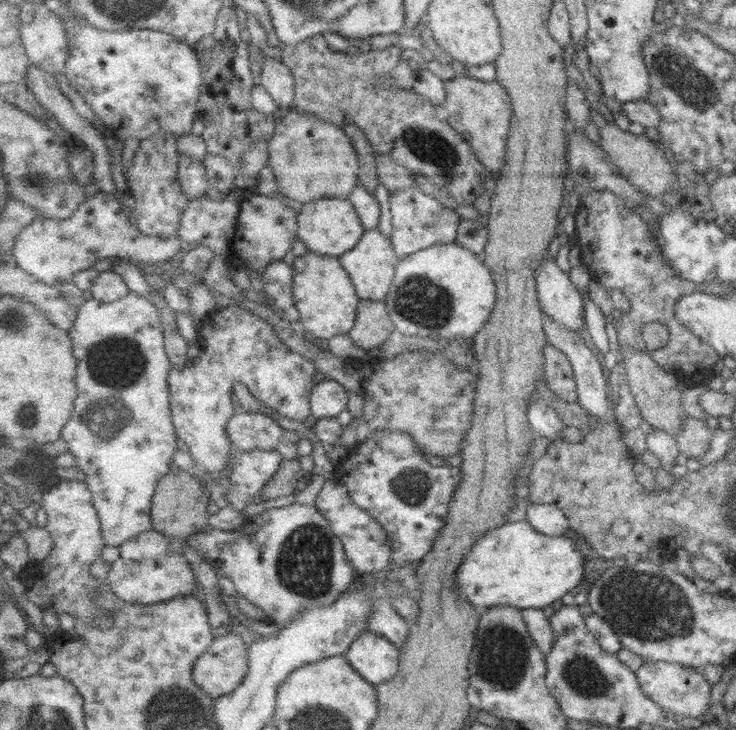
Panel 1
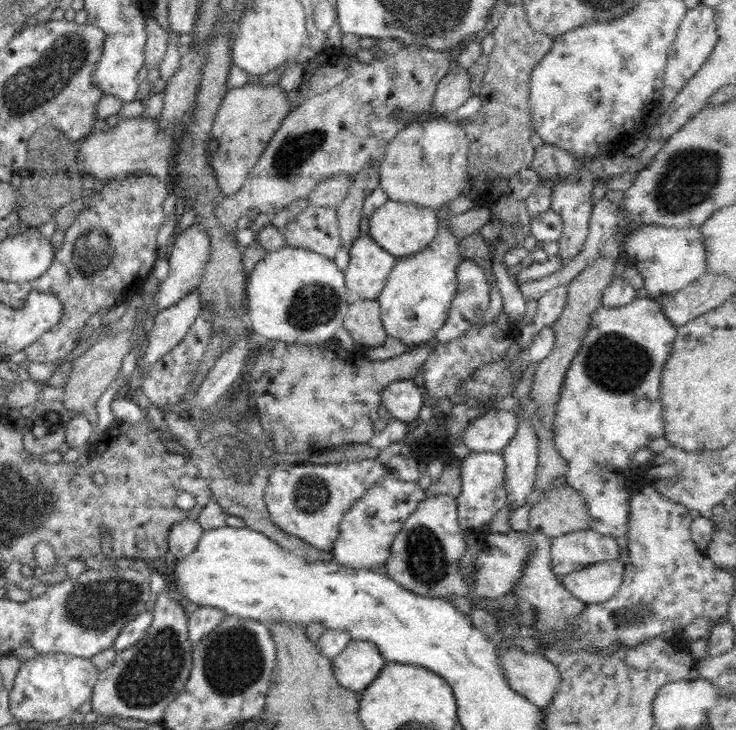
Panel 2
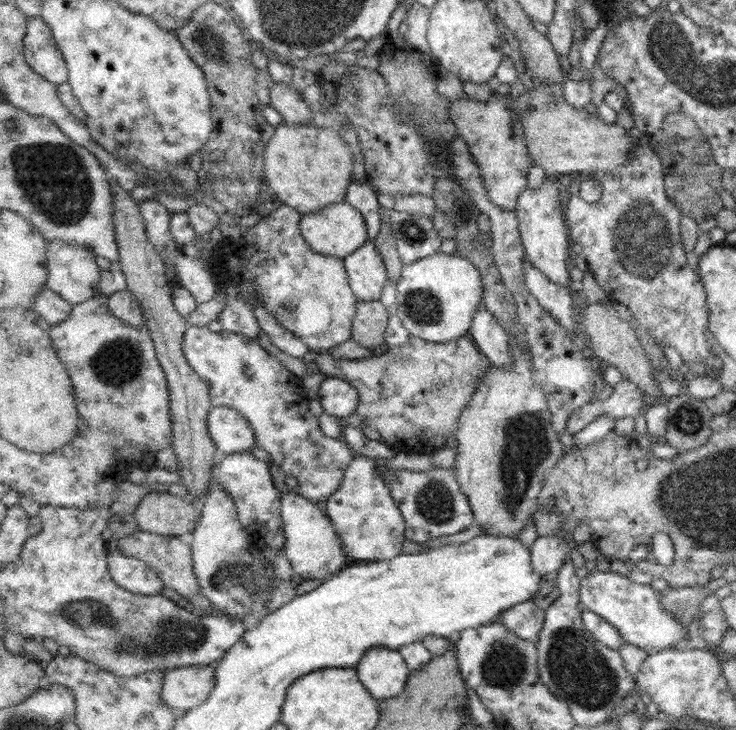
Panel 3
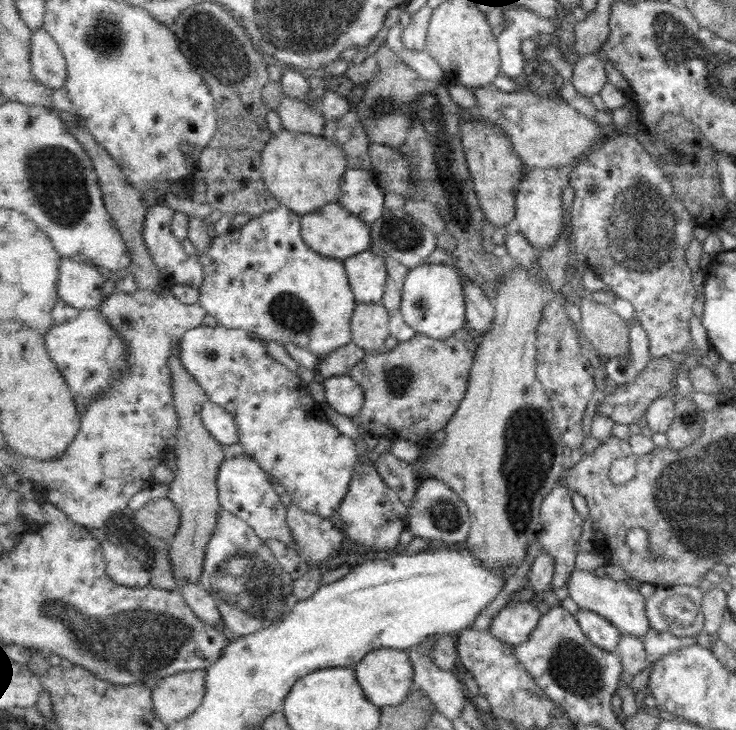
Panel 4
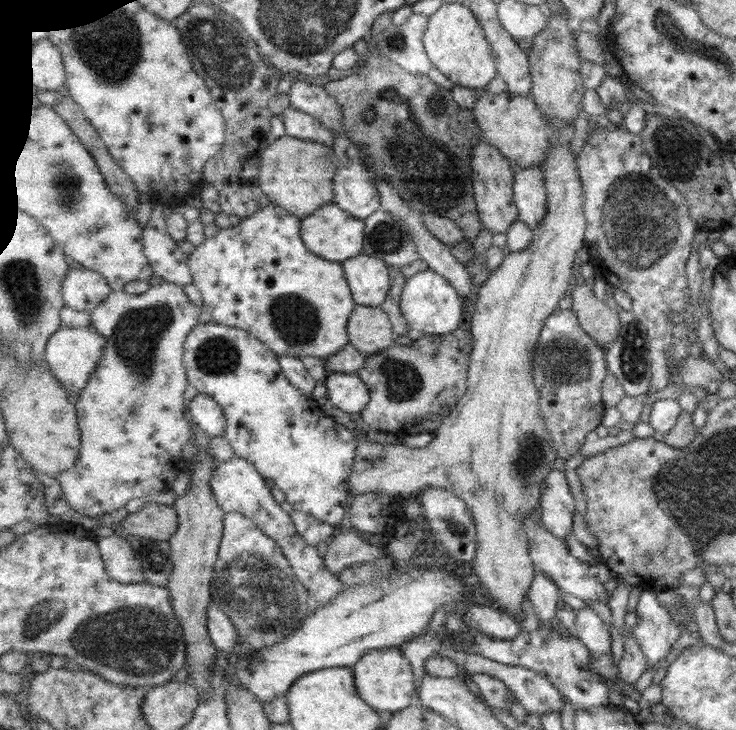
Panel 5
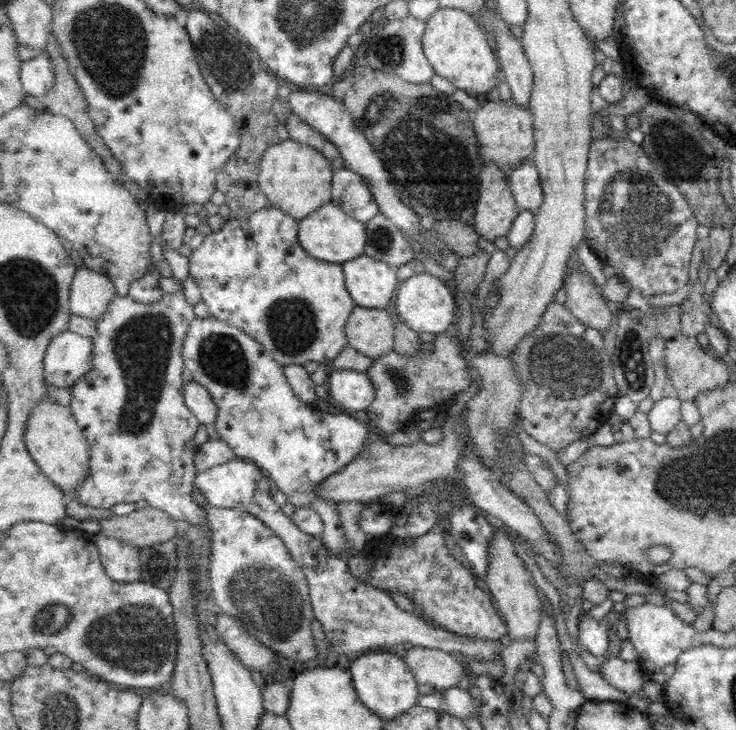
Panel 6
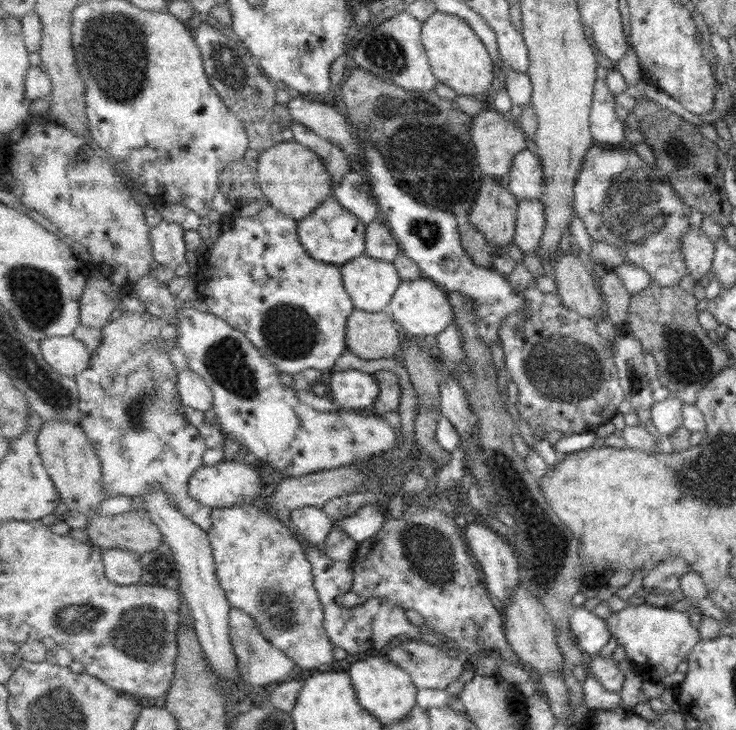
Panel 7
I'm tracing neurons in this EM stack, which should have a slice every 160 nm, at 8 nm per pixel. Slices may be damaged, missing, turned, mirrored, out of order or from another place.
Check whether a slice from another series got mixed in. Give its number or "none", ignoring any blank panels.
none

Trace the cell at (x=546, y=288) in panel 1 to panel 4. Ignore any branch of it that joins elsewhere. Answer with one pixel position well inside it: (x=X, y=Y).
(x=540, y=214)

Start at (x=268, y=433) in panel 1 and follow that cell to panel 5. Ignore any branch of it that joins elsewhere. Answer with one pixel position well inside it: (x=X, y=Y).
(x=209, y=417)

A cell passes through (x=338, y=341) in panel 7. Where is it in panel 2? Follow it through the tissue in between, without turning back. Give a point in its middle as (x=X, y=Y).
(x=417, y=292)

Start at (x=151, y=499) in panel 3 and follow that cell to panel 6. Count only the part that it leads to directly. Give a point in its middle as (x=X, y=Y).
(x=149, y=526)

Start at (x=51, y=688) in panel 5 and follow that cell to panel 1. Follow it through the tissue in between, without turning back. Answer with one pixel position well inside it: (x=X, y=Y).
(x=150, y=726)

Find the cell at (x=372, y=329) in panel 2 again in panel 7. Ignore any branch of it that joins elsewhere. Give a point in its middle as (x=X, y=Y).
(x=372, y=336)

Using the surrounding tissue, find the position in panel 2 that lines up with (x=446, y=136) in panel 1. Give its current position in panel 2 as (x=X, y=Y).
(x=289, y=136)

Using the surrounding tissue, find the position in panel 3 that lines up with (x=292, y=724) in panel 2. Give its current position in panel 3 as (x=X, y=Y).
(x=443, y=724)

